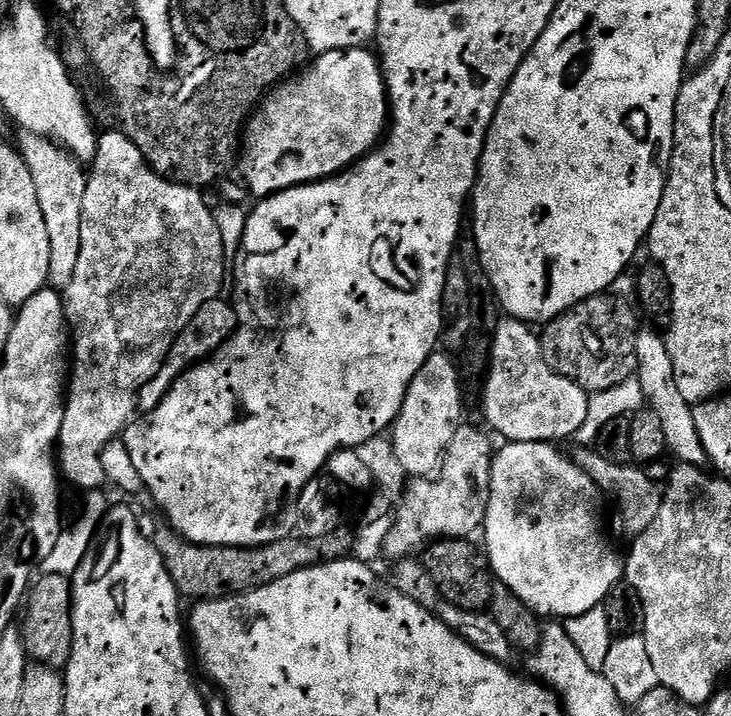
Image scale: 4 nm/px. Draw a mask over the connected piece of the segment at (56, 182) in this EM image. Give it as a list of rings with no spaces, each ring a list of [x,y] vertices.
[[[25,130],[19,134],[18,151],[30,170],[30,178],[34,178],[34,190],[38,190],[38,206],[42,206],[42,218],[46,218],[46,231],[50,237],[48,284],[63,290],[68,287],[70,278],[74,278],[78,250],[82,250],[82,198],[86,194],[88,178],[85,169],[80,169],[83,167],[54,141]]]

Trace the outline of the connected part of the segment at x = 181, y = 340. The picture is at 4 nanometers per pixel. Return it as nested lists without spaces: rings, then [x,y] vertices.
[[[217,298],[206,302],[198,310],[198,314],[193,318],[192,323],[181,332],[174,342],[174,346],[170,350],[168,360],[162,366],[162,370],[158,370],[158,374],[154,374],[154,378],[150,378],[150,382],[146,382],[146,386],[142,386],[140,396],[136,399],[137,409],[144,414],[153,412],[168,396],[168,392],[172,389],[172,383],[184,372],[187,372],[188,369],[194,367],[195,364],[209,359],[215,354],[231,338],[235,330],[236,312],[233,311],[232,305],[227,299]]]

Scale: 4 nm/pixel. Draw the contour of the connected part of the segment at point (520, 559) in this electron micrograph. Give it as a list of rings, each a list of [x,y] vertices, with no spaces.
[[[508,442],[503,445],[505,448],[495,453],[492,457],[492,472],[486,485],[488,491],[488,509],[484,512],[484,522],[482,518],[482,532],[484,528],[484,544],[488,557],[488,566],[492,569],[492,575],[503,587],[506,587],[524,603],[527,608],[532,609],[541,618],[567,618],[586,614],[586,610],[594,610],[601,607],[605,598],[610,594],[614,585],[621,583],[625,575],[626,568],[622,563],[622,556],[616,553],[614,545],[608,541],[608,536],[604,533],[604,503],[605,497],[594,481],[576,465],[575,459],[563,456],[559,452],[559,447],[551,443],[539,444],[538,442],[518,442],[517,444]]]

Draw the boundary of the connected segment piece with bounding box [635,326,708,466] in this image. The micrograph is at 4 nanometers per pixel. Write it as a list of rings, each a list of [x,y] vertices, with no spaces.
[[[644,326],[637,331],[635,377],[641,382],[645,405],[651,408],[654,414],[658,414],[658,419],[662,421],[662,430],[666,433],[668,452],[671,453],[671,455],[676,455],[677,457],[675,459],[679,461],[679,463],[695,464],[697,466],[707,465],[708,455],[702,446],[702,438],[698,438],[698,426],[694,426],[693,405],[688,404],[686,398],[682,398],[682,394],[678,390],[678,382],[674,378],[674,362],[670,358],[668,341],[655,327]]]

